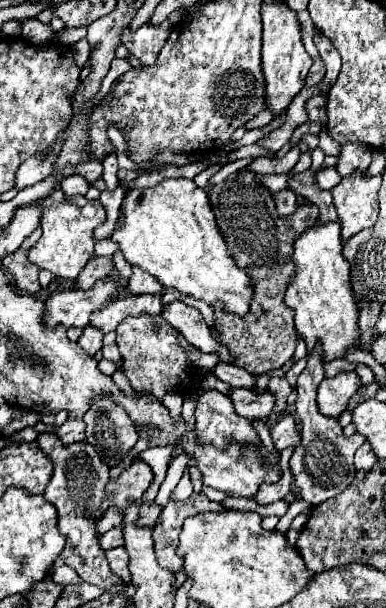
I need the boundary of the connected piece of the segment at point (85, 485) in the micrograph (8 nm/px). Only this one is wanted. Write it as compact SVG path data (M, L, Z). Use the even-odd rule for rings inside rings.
M48 432L38 434L36 442L42 448L42 452L50 456L54 464L54 472L44 490L44 498L56 506L60 518L60 532L68 544L60 554L62 562L70 564L82 576L82 580L90 584L98 584L108 592L118 592L122 580L114 576L114 572L110 572L104 548L100 546L100 534L96 532L98 518L92 516L96 510L102 508L102 502L106 498L106 486L110 482L110 466L88 442L76 442L64 446L56 434L48 434Z

